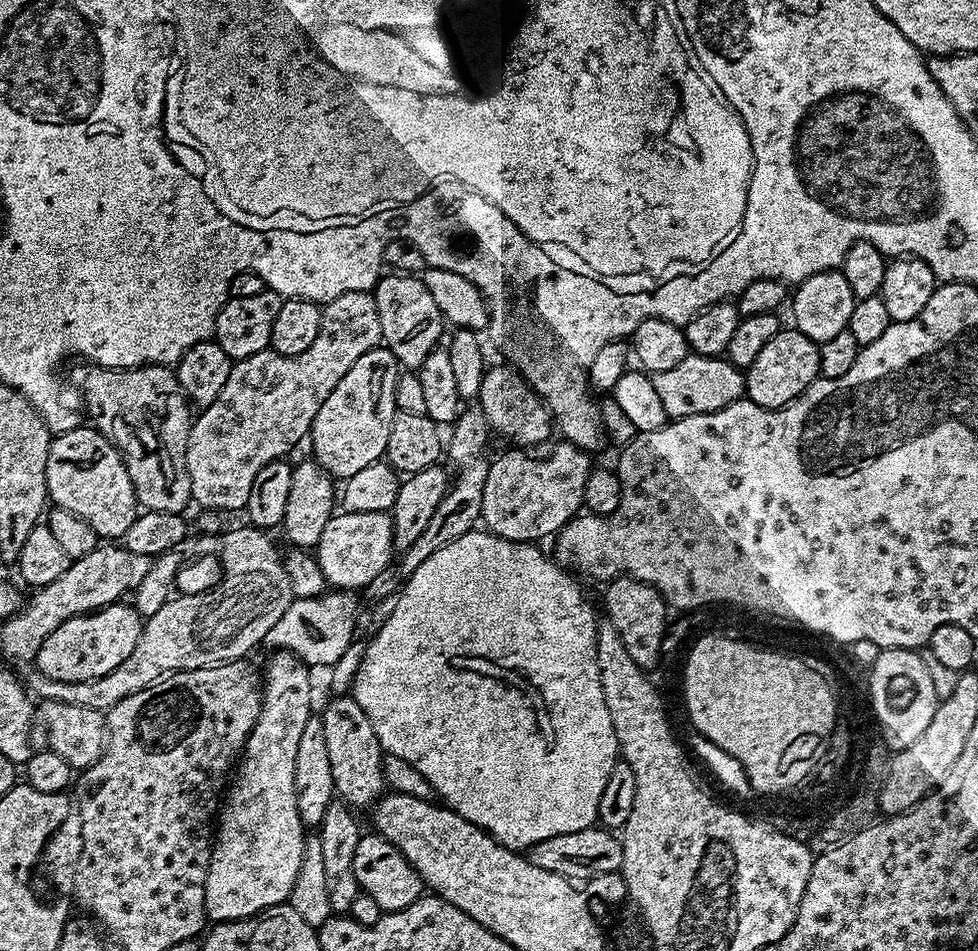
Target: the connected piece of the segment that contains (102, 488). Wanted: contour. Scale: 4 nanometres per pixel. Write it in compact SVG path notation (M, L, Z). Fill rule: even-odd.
M81 426L51 437L46 454L48 499L55 507L65 508L95 530L97 537L122 538L136 521L136 491L120 452L92 426Z

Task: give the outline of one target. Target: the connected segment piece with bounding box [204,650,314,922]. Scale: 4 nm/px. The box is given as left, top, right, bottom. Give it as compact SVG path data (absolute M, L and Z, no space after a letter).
M276 650L271 653L268 665L262 668L262 701L260 704L260 714L254 730L248 736L248 741L244 744L244 751L238 760L238 767L235 769L236 781L231 781L226 792L226 799L222 804L222 811L218 816L218 827L214 832L214 847L212 849L212 861L206 874L206 898L204 899L204 914L209 921L223 922L226 920L245 920L247 916L257 916L258 913L274 907L275 904L285 903L289 899L295 880L298 878L299 868L303 864L304 844L306 839L306 829L304 823L300 821L298 814L298 802L296 801L296 791L294 790L294 757L298 755L298 742L302 739L302 729L306 727L306 722L314 715L312 708L312 676L309 665L299 660L293 652Z

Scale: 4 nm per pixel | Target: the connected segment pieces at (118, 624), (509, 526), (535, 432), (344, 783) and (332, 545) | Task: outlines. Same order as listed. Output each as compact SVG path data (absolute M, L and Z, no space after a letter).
M112 603L63 622L42 642L34 661L38 671L58 682L86 682L102 678L110 674L110 670L122 666L122 662L130 658L134 646L138 646L142 627L140 613L131 603L124 603Z
M559 442L552 449L549 450L545 456L527 456L527 451L524 450L512 450L516 452L504 452L500 457L493 459L489 466L489 474L486 477L486 486L483 491L481 517L482 524L487 531L491 532L493 536L500 536L503 540L519 540L521 542L541 542L547 538L555 537L556 533L573 519L581 511L584 503L584 491L586 490L586 478L592 472L594 467L593 457L589 453L584 452L578 446L569 444L567 442Z
M500 364L497 368L489 367L482 378L478 401L485 412L489 429L495 435L497 432L498 435L513 440L516 443L513 445L516 446L540 444L554 432L554 417L515 367L505 364Z
M352 694L333 695L320 716L322 730L326 730L326 751L330 753L330 774L334 774L336 796L345 805L359 810L363 804L371 805L385 795L382 774L385 751L372 725L369 709Z
M341 511L326 522L322 538L317 542L314 555L322 566L322 574L336 590L362 590L394 560L392 545L392 518L387 511Z

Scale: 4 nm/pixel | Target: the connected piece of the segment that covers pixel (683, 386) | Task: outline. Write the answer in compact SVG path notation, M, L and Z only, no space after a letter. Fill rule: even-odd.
M693 355L690 362L674 366L670 370L651 373L650 379L658 398L662 398L662 406L666 406L666 414L672 420L681 420L694 414L710 414L730 406L736 400L745 395L744 390L745 373L736 368L726 358L709 358L707 356Z

